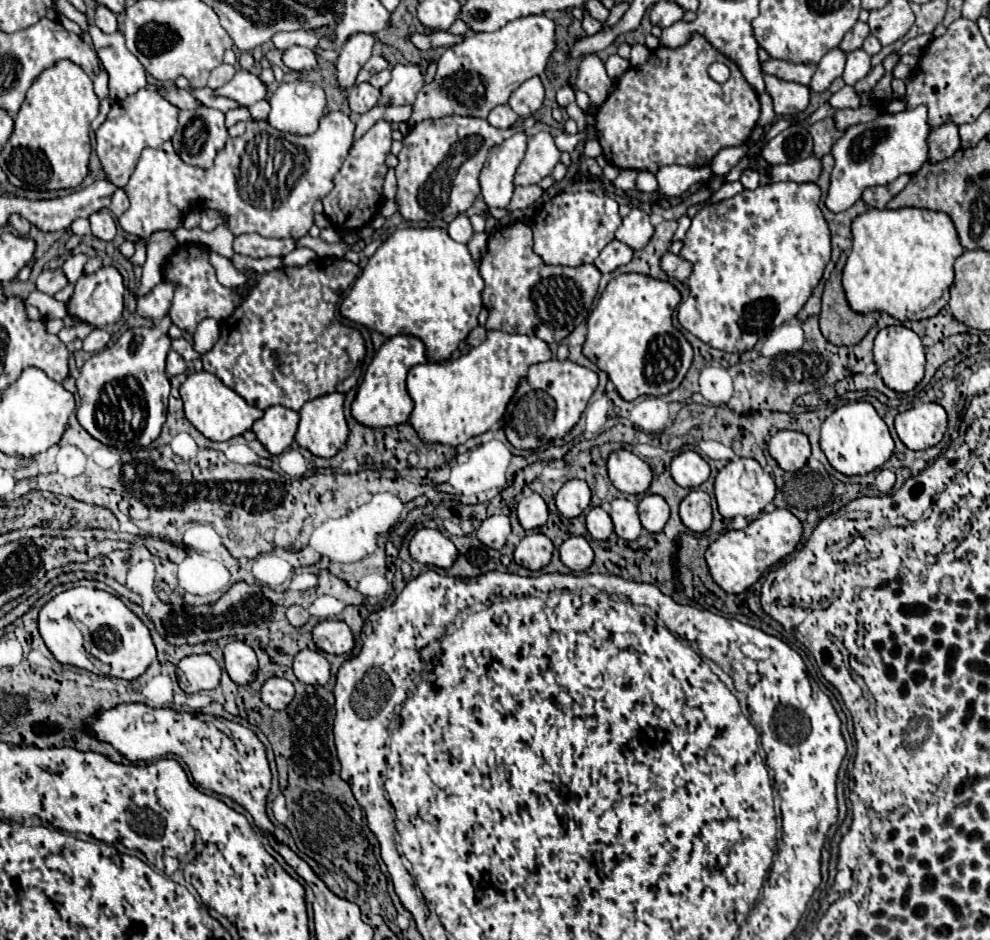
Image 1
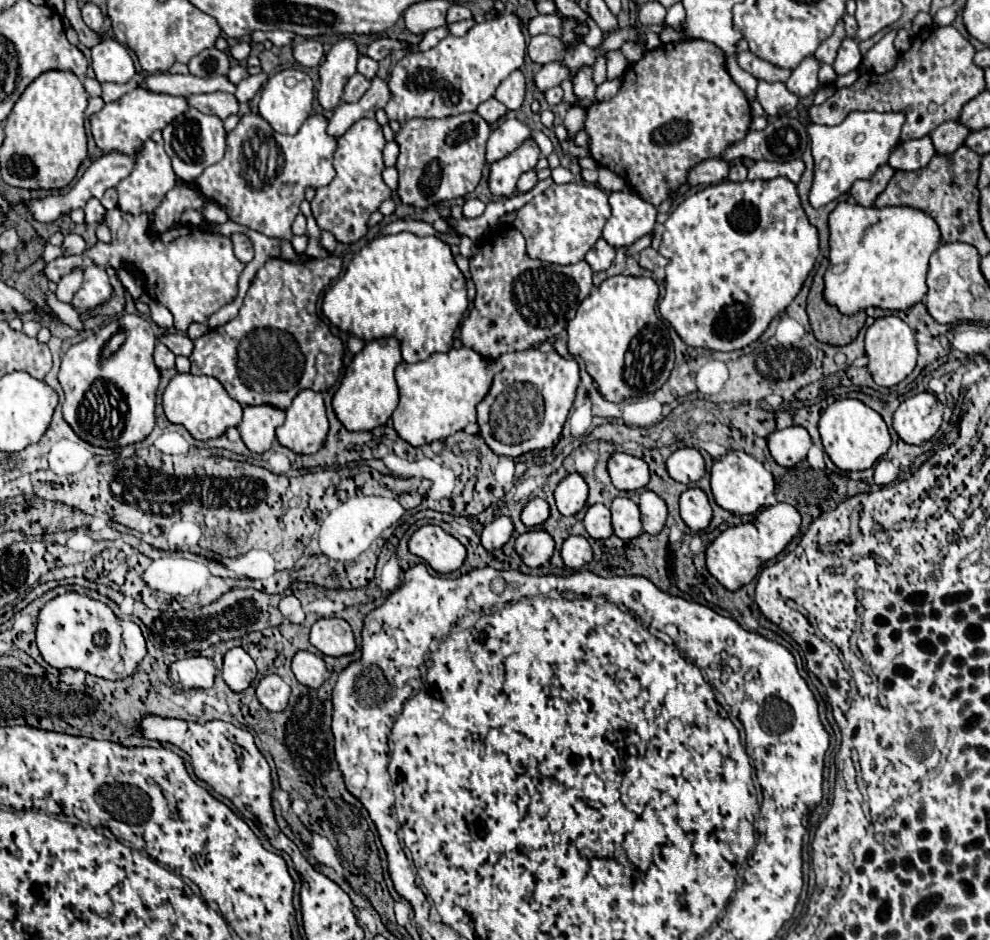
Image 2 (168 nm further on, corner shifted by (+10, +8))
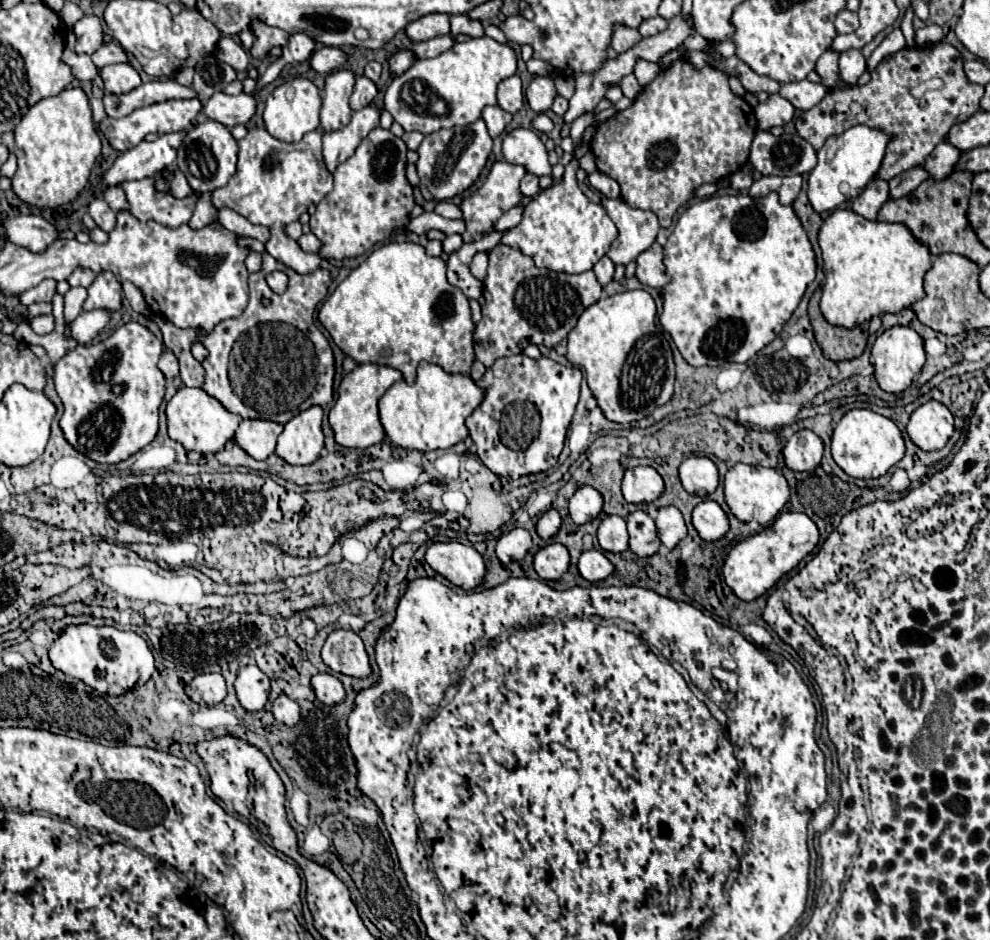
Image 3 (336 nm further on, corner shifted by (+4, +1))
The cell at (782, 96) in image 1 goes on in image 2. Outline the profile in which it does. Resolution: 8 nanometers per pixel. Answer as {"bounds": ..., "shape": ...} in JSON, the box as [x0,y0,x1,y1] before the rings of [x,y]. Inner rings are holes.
{"bounds":[758,82,798,116],"shape":[[[758,82],[758,100],[768,116],[782,116],[796,108],[798,96],[792,94],[782,82]]]}

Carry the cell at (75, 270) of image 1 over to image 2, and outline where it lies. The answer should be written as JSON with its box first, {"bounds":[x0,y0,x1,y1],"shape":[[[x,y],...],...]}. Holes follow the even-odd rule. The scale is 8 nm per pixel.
{"bounds":[62,234,86,256],"shape":[[[68,234],[66,238],[64,238],[64,244],[62,244],[62,252],[64,252],[64,256],[74,256],[74,254],[82,254],[86,250],[86,242],[82,240],[82,236],[78,236],[78,234]]]}

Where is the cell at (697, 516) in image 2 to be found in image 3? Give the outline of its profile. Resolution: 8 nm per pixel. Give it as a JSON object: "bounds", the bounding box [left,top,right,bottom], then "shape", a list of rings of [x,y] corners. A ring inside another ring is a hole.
{"bounds":[692,499,730,541],"shape":[[[704,499],[702,503],[696,505],[692,513],[692,523],[704,541],[718,541],[730,529],[728,515],[712,499]]]}

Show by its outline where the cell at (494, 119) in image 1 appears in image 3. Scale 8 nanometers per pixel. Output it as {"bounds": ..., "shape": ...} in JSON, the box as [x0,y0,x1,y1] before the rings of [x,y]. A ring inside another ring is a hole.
{"bounds":[482,105,512,137],"shape":[[[494,105],[494,107],[486,107],[486,109],[482,111],[482,119],[486,121],[488,133],[490,133],[492,137],[498,137],[498,135],[504,131],[504,127],[512,121],[512,115],[506,113],[506,111],[502,111],[498,105]]]}

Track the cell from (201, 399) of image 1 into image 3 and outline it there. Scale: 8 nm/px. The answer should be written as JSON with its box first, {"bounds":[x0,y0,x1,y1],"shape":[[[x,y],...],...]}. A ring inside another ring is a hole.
{"bounds":[166,387,240,455],"shape":[[[182,387],[166,405],[166,419],[168,419],[168,437],[178,441],[186,451],[194,451],[200,455],[218,453],[226,441],[234,437],[234,431],[240,425],[240,417],[226,411],[220,401],[210,397],[204,389]]]}

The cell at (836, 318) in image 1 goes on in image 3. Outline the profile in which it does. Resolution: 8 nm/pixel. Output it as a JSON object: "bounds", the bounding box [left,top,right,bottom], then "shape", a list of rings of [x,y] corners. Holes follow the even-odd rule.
{"bounds":[808,291,868,361],"shape":[[[816,291],[808,303],[808,315],[810,315],[816,343],[820,345],[824,357],[830,361],[846,361],[846,359],[860,357],[868,343],[868,331],[864,327],[844,329],[844,327],[830,325],[822,317],[818,301],[820,301],[820,293]]]}

